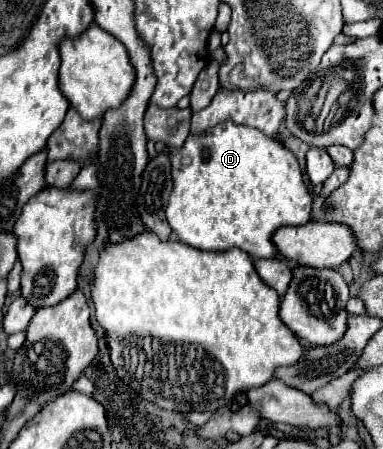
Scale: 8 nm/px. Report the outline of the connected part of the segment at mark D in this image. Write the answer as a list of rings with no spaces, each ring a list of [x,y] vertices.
[[[226,121],[202,133],[190,133],[180,149],[168,147],[168,155],[172,161],[174,187],[166,207],[166,217],[176,237],[190,247],[202,251],[226,251],[238,247],[250,257],[272,259],[276,253],[272,243],[274,231],[282,225],[304,225],[310,221],[312,197],[302,181],[296,155],[260,129]]]

